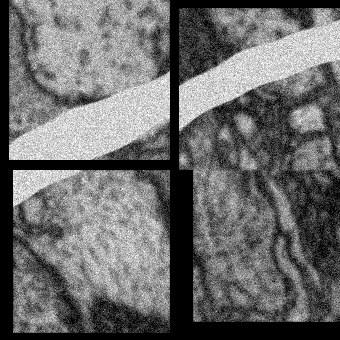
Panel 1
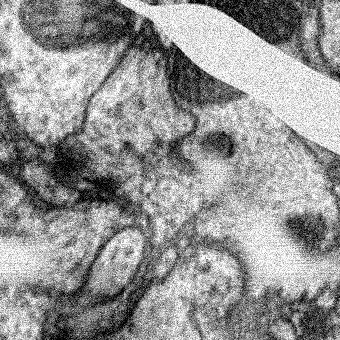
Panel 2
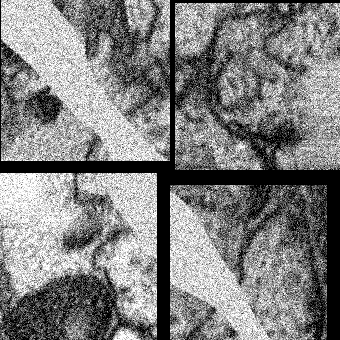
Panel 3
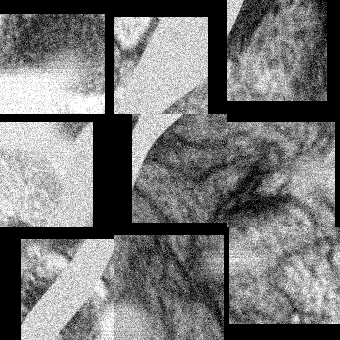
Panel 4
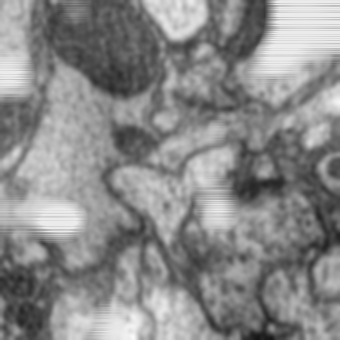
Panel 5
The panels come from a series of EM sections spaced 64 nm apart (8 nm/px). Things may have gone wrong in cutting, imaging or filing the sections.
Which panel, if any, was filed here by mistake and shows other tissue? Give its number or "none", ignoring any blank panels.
1

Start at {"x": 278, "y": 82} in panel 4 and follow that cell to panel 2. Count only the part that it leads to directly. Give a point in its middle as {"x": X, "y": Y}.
{"x": 55, "y": 32}

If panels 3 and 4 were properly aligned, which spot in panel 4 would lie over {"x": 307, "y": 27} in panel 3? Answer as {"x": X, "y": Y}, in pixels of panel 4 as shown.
{"x": 315, "y": 296}

